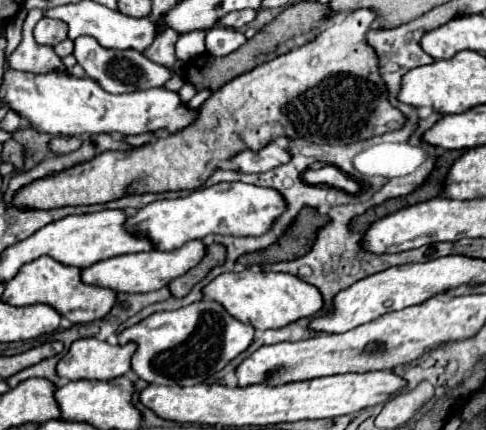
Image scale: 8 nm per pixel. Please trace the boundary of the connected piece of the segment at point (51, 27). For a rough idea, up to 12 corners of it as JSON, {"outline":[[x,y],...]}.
{"outline":[[42,16],[34,28],[38,44],[56,46],[68,24]]}

